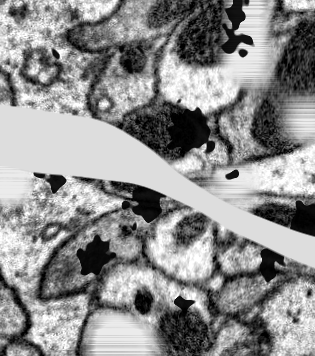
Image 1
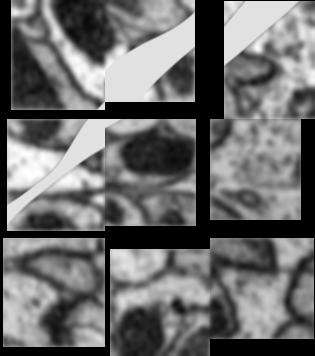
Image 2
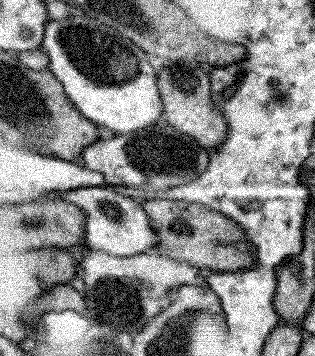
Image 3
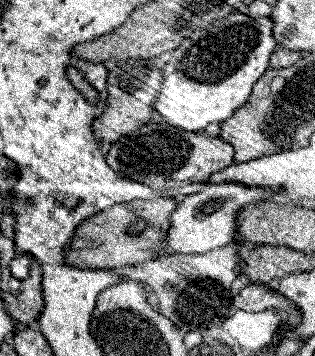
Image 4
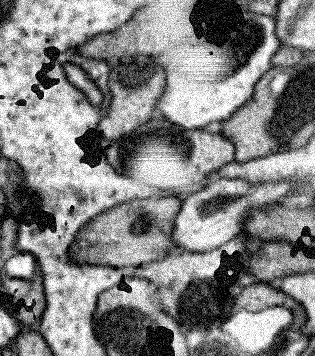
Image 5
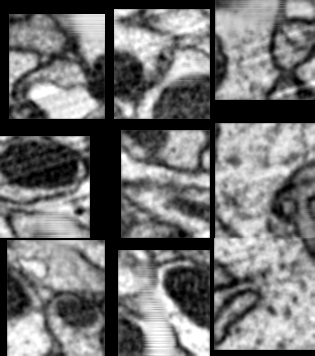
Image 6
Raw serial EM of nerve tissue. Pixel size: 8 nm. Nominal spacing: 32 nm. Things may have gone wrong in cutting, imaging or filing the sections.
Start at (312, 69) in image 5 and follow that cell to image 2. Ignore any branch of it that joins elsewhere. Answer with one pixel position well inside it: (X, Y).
(31, 88)

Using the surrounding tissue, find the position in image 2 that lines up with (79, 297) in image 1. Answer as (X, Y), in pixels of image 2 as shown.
(235, 273)

